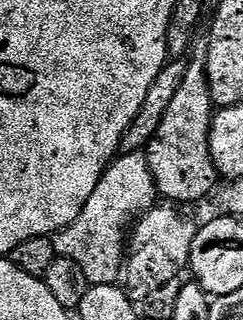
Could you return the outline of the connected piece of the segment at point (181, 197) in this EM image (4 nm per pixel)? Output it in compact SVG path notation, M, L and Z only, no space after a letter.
M195 39L189 53L184 82L176 90L160 130L144 149L144 155L152 170L159 195L169 201L196 202L206 197L218 183L218 175L210 153L210 121L212 119L212 101L210 87L206 77L206 59L208 58L209 39Z

